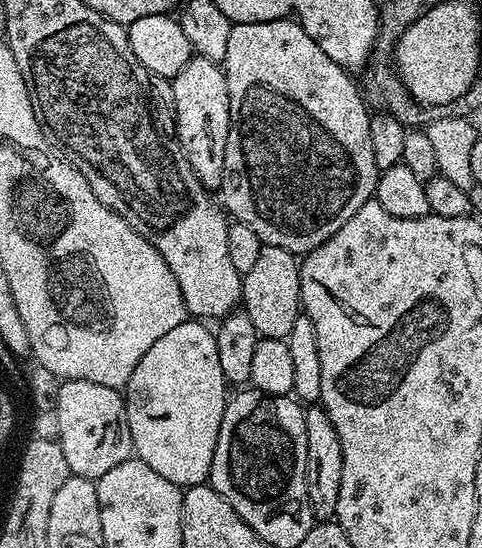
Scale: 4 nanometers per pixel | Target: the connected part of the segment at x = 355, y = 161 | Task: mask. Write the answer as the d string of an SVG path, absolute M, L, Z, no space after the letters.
M289 17L262 23L233 24L231 33L227 37L227 53L223 60L223 70L229 98L229 132L219 180L222 199L220 202L224 210L236 222L254 231L266 247L278 247L294 253L314 251L320 243L326 243L344 223L351 221L351 217L355 217L355 213L363 204L374 198L379 168L375 161L375 153L371 149L371 125L369 124L371 111L365 108L365 101L353 84L352 77L349 76L352 74L335 61L331 61L331 57L327 57L327 53L323 53L323 49L319 49L319 45L315 45L311 37L307 37L301 24Z

